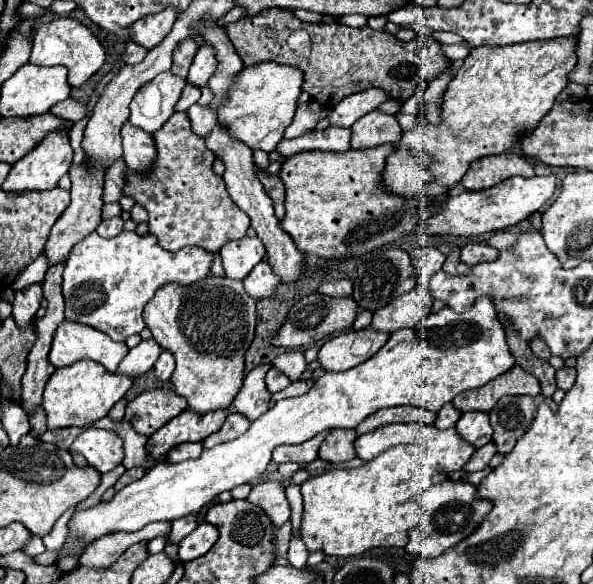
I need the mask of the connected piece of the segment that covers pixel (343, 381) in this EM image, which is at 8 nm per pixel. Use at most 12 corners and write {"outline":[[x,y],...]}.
{"outline":[[489,296],[325,372],[243,436],[159,462],[75,512],[67,542],[197,514],[279,444],[411,404],[439,412],[513,366]]}

